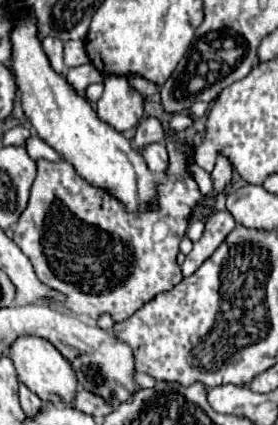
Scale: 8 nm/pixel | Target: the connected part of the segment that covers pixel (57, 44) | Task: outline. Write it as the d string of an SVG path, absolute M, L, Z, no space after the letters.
M45 37L45 39L41 41L41 45L43 45L45 55L49 57L51 67L53 67L59 75L63 75L63 73L67 71L65 65L63 65L63 43L61 43L59 39L55 39L55 37Z

